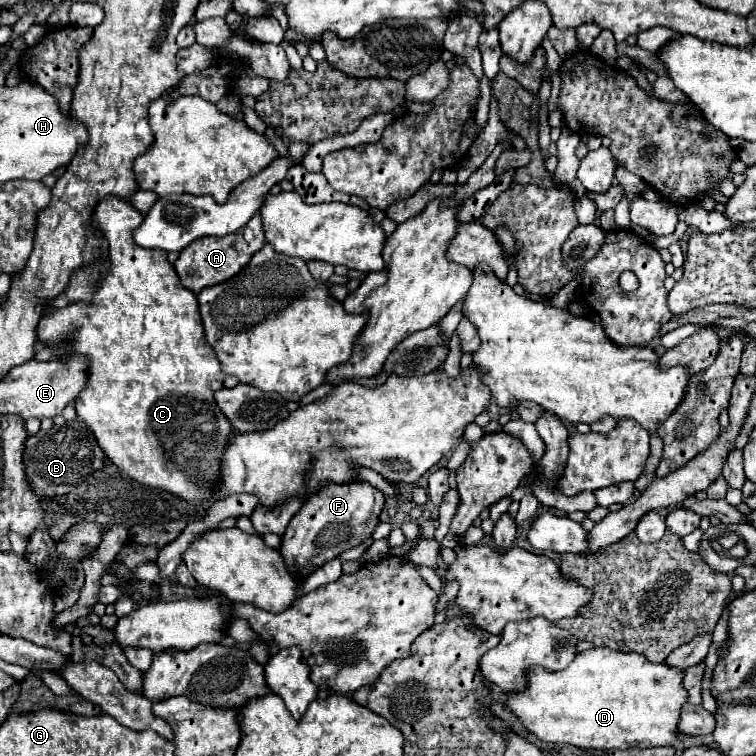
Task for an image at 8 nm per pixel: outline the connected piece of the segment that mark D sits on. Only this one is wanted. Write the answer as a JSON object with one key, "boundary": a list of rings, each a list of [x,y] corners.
{"boundary":[[[591,648],[575,656],[565,670],[545,670],[533,666],[527,676],[527,688],[523,692],[507,692],[501,702],[517,716],[523,726],[543,742],[571,744],[587,750],[629,750],[649,746],[669,746],[677,736],[677,722],[681,706],[687,702],[687,690],[683,688],[683,672],[671,666],[651,664],[637,652],[615,652],[609,648]]]}

